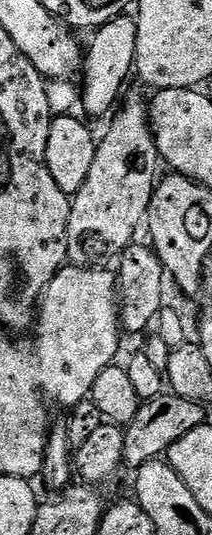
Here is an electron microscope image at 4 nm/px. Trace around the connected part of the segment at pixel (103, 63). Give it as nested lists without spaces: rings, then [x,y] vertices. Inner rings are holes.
[[[120,16],[109,20],[104,26],[98,27],[98,29],[90,35],[90,38],[91,43],[85,46],[85,53],[83,55],[83,68],[81,71],[81,79],[83,78],[83,82],[81,81],[81,93],[88,115],[90,115],[92,119],[94,117],[105,117],[104,119],[106,119],[108,115],[116,109],[117,103],[120,101],[121,93],[119,94],[119,89],[126,84],[127,77],[132,77],[135,69],[135,53],[137,52],[137,24],[135,23],[135,18],[131,16]]]

